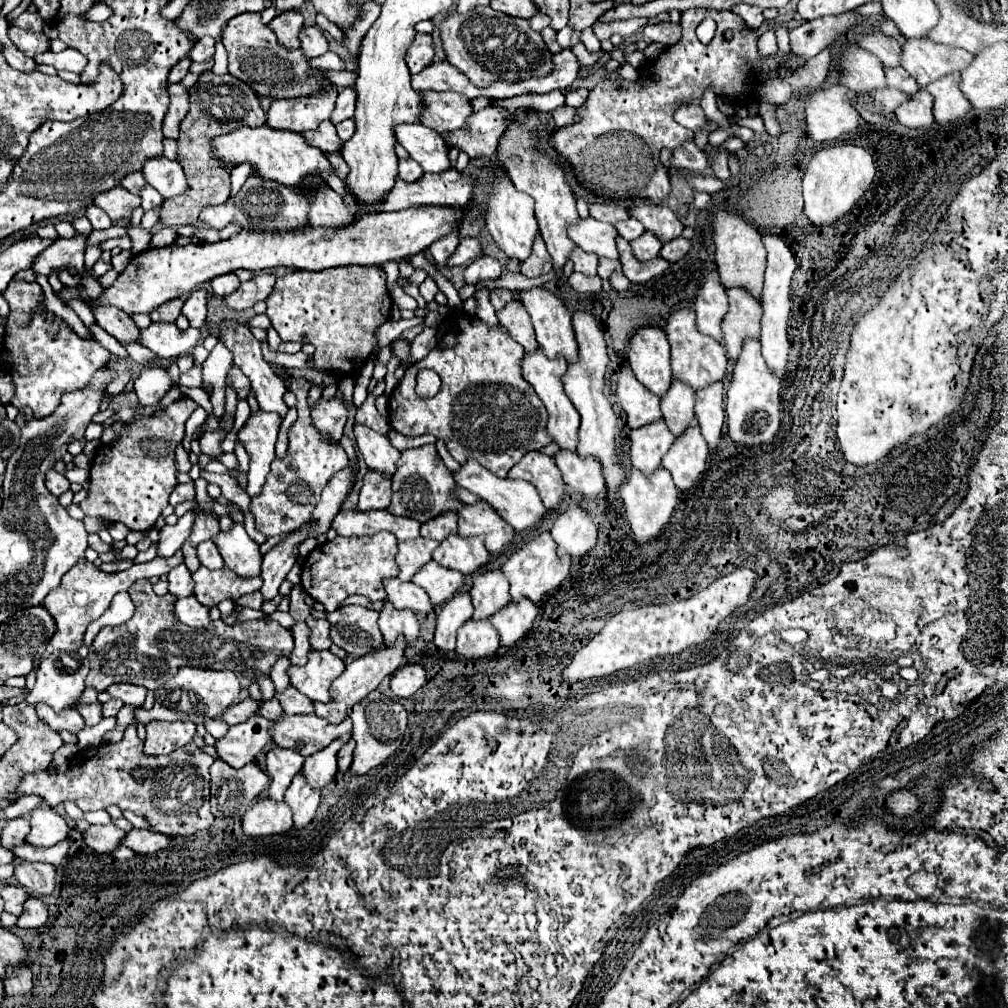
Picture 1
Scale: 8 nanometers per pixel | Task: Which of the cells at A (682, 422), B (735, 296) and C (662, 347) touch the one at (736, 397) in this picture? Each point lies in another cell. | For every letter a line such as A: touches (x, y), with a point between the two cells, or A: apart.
A: apart
B: touches (742, 345)
C: apart

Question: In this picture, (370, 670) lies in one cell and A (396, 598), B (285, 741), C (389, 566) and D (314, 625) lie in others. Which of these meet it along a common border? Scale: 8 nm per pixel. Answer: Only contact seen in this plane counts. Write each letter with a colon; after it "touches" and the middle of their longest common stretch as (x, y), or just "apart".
A: apart
B: touches (328, 720)
C: apart
D: apart

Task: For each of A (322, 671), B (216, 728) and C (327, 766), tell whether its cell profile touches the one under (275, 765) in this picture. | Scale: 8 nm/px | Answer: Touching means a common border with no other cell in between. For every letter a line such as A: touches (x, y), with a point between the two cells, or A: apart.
A: apart
B: apart
C: touches (302, 764)

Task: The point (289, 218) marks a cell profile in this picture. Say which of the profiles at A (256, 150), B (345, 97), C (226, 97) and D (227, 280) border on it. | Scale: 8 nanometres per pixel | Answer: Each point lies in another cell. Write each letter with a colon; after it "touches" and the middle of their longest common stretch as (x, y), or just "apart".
A: touches (273, 181)
B: apart
C: touches (211, 205)
D: apart

